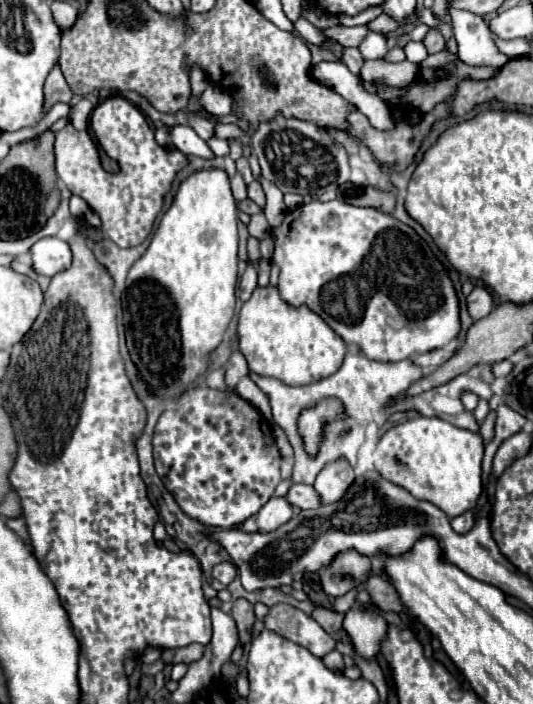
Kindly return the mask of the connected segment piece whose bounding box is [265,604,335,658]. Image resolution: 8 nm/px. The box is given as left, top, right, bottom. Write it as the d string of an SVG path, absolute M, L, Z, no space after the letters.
M289 604L273 606L265 618L265 628L305 646L317 658L335 650L335 638L329 636L309 614Z

